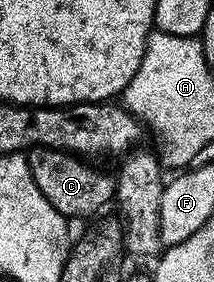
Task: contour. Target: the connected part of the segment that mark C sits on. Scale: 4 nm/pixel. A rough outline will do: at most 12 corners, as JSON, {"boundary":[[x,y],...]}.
{"boundary":[[34,147],[36,186],[68,220],[115,199],[117,179],[77,155]]}

